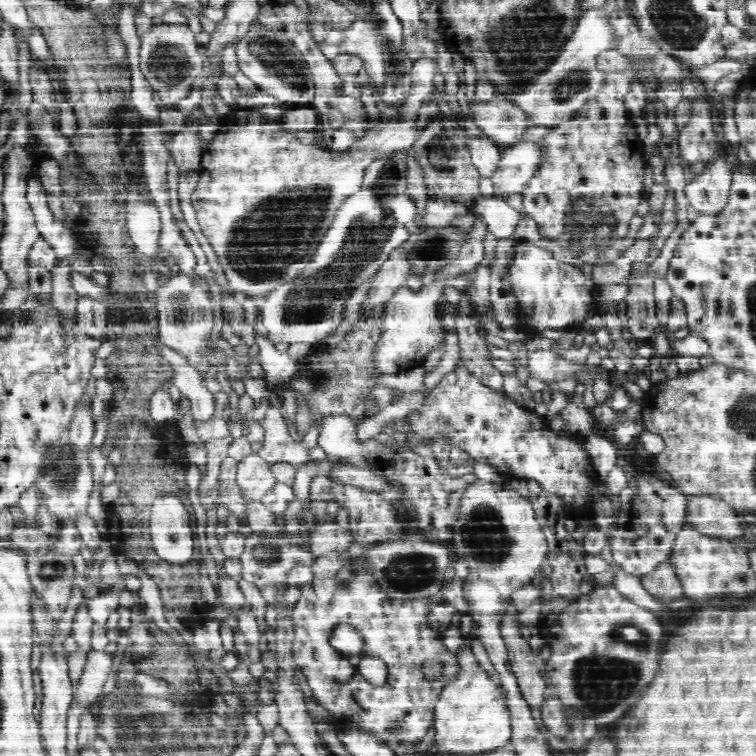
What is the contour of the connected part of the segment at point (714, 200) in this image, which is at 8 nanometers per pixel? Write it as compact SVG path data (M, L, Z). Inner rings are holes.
M720 154L685 186L690 204L702 216L718 216L727 207L734 167Z

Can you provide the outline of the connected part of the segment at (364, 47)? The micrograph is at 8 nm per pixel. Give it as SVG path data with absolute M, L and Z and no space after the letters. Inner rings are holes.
M306 15L308 21L308 33L317 42L320 50L330 59L332 56L340 53L349 53L350 55L359 56L364 64L364 71L370 76L370 84L374 84L375 98L378 100L384 94L384 84L387 71L385 66L385 58L383 56L382 43L380 43L380 35L370 27L370 23L356 19L346 28L336 28L329 22L320 22L312 15Z

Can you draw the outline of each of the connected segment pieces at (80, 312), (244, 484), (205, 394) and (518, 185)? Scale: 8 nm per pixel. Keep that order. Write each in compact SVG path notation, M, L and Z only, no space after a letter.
M80 296L77 306L77 324L86 336L101 338L106 335L106 306L94 300L92 296Z
M250 454L238 463L237 487L248 498L261 499L277 484L271 464L258 455Z
M159 344L161 352L164 352L166 360L169 360L172 365L176 365L177 374L175 374L171 382L179 388L182 396L189 398L192 403L191 414L192 421L195 426L206 424L215 417L214 397L204 385L202 377L196 372L180 353L170 350L170 348Z
M522 142L504 150L490 176L497 195L505 197L521 193L539 167L538 148L534 148L534 142Z

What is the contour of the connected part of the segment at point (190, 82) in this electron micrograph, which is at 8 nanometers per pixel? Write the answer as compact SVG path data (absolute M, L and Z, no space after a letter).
M161 23L154 25L143 37L141 37L139 52L140 70L142 70L142 74L148 78L148 82L152 84L152 88L158 90L163 104L170 104L171 106L178 102L178 100L186 98L186 96L190 94L192 86L193 88L199 88L194 86L194 82L196 82L198 74L204 72L202 66L204 66L205 61L202 54L200 54L200 50L198 50L198 44L196 43L196 39L194 39L194 35L195 34L192 33L192 30L190 30L187 24Z

